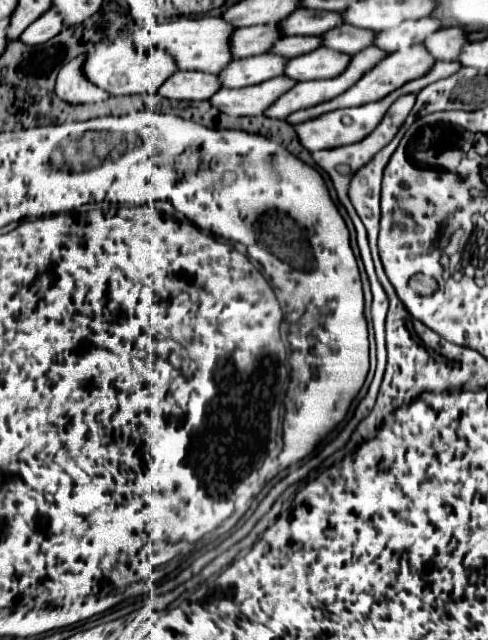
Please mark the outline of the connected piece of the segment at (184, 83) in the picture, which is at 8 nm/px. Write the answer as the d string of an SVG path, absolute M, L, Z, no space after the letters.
M178 71L164 81L164 85L158 89L158 95L176 101L206 101L218 89L220 85L216 83L216 75L200 71Z

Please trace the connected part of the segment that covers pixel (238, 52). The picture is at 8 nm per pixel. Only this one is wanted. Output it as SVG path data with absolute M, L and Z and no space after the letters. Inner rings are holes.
M252 25L234 29L230 37L230 53L234 59L260 55L268 51L268 47L272 47L276 39L280 39L280 35L272 31L272 25Z

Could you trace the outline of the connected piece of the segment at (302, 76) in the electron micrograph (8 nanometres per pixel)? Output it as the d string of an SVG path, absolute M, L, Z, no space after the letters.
M318 47L312 53L288 59L284 75L294 81L330 79L332 75L340 75L340 71L344 71L348 59L350 55L336 55L336 51L324 51L324 47Z

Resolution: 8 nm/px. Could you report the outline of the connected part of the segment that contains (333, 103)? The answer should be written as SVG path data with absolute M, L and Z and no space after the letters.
M414 45L414 47L408 47L408 49L400 49L400 51L394 51L394 53L388 53L380 63L376 63L370 71L366 71L360 81L356 81L348 91L344 91L342 95L330 99L330 101L324 101L324 103L318 103L314 107L308 107L308 109L302 109L302 111L296 111L292 115L286 117L286 121L290 125L298 125L302 121L308 121L308 119L314 119L314 117L320 117L322 113L328 113L328 111L334 111L334 109L342 109L342 107L356 107L356 105L366 105L370 101L376 101L376 99L382 99L384 95L388 95L390 91L394 91L396 87L404 85L408 79L418 79L424 71L428 71L428 67L432 67L432 55L428 55L428 51L424 51L422 45Z

